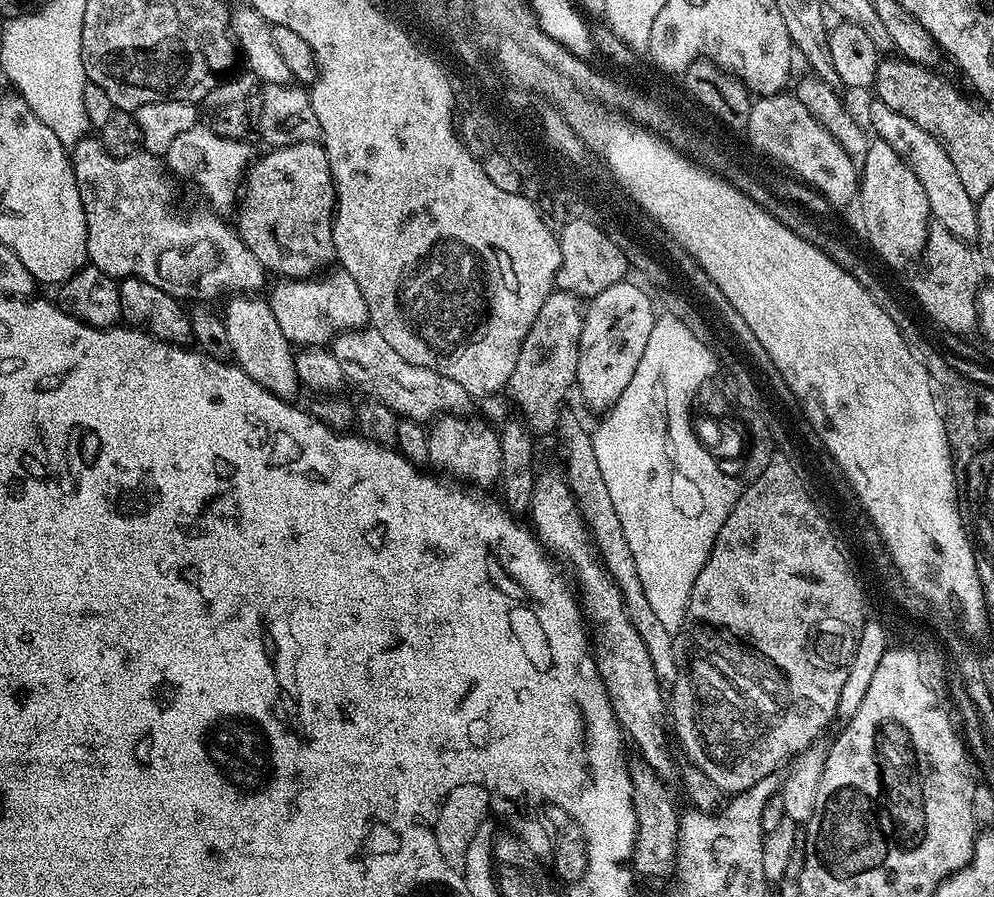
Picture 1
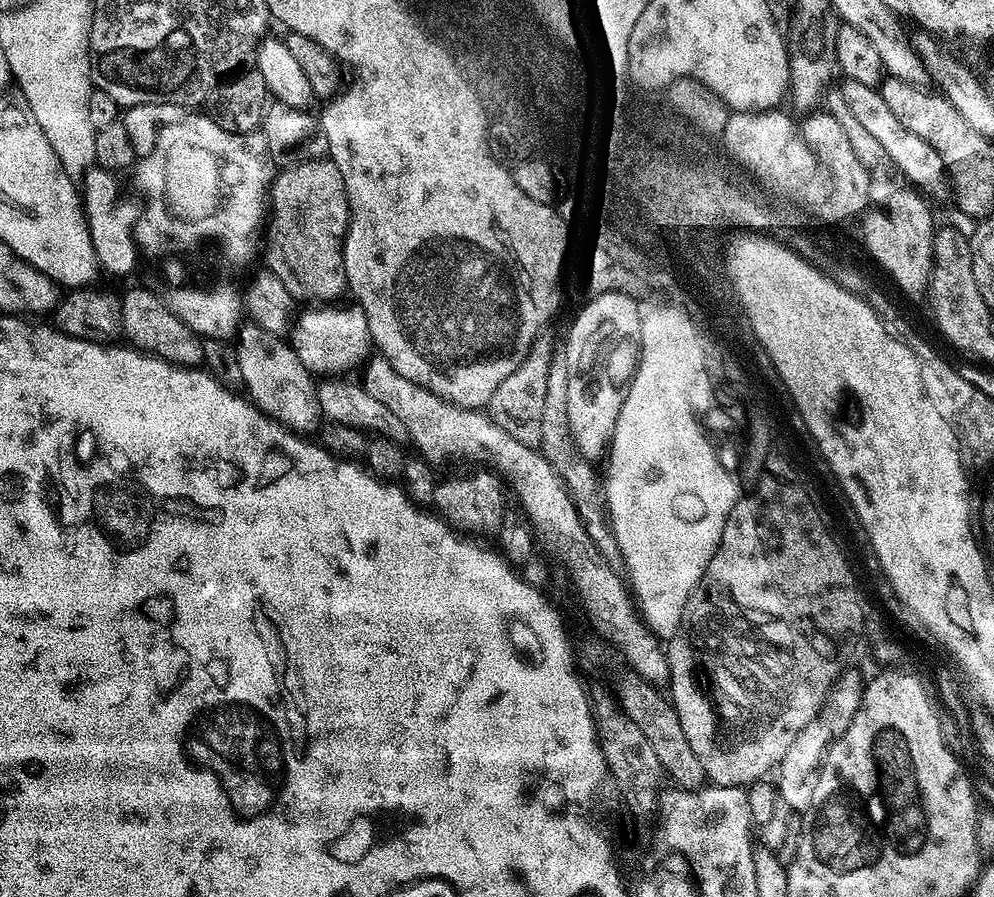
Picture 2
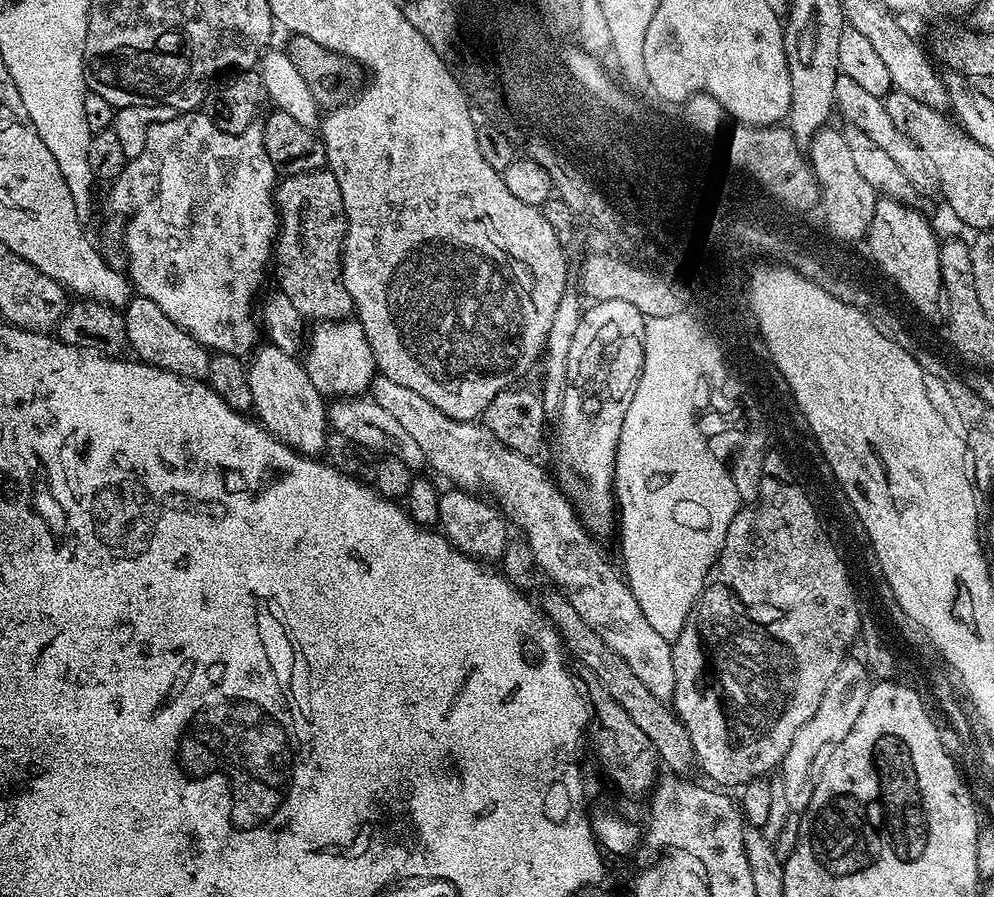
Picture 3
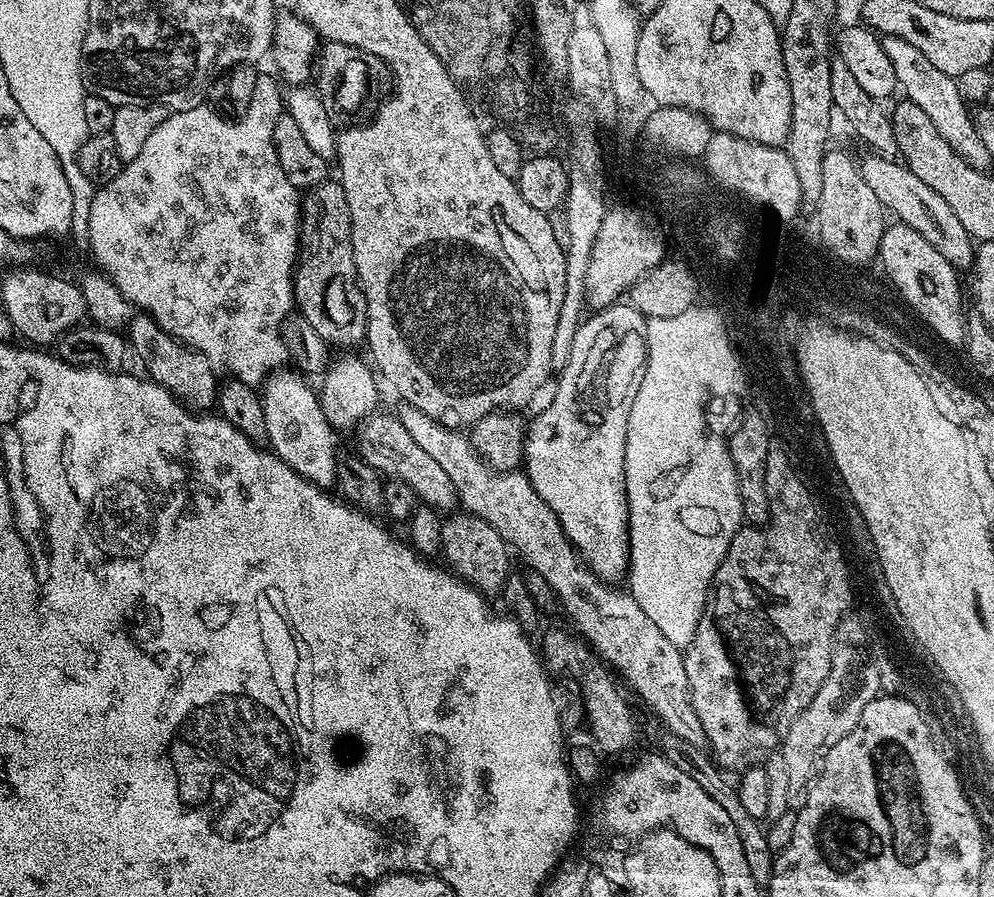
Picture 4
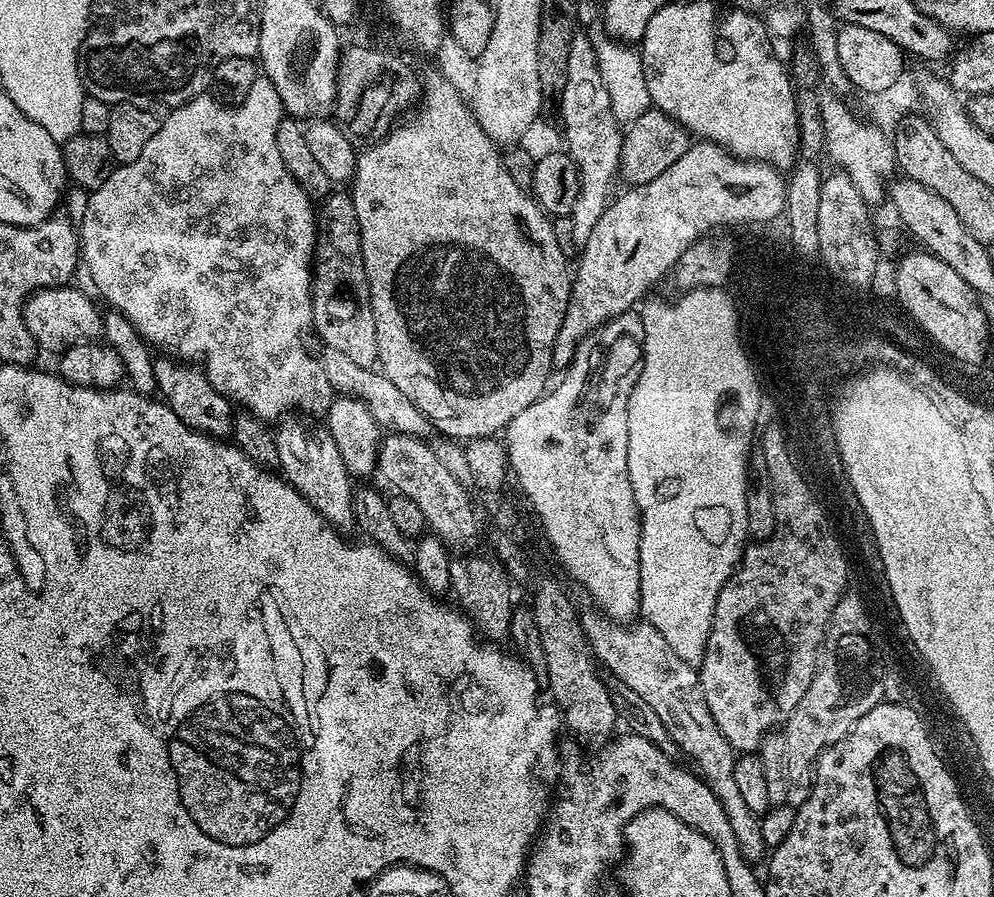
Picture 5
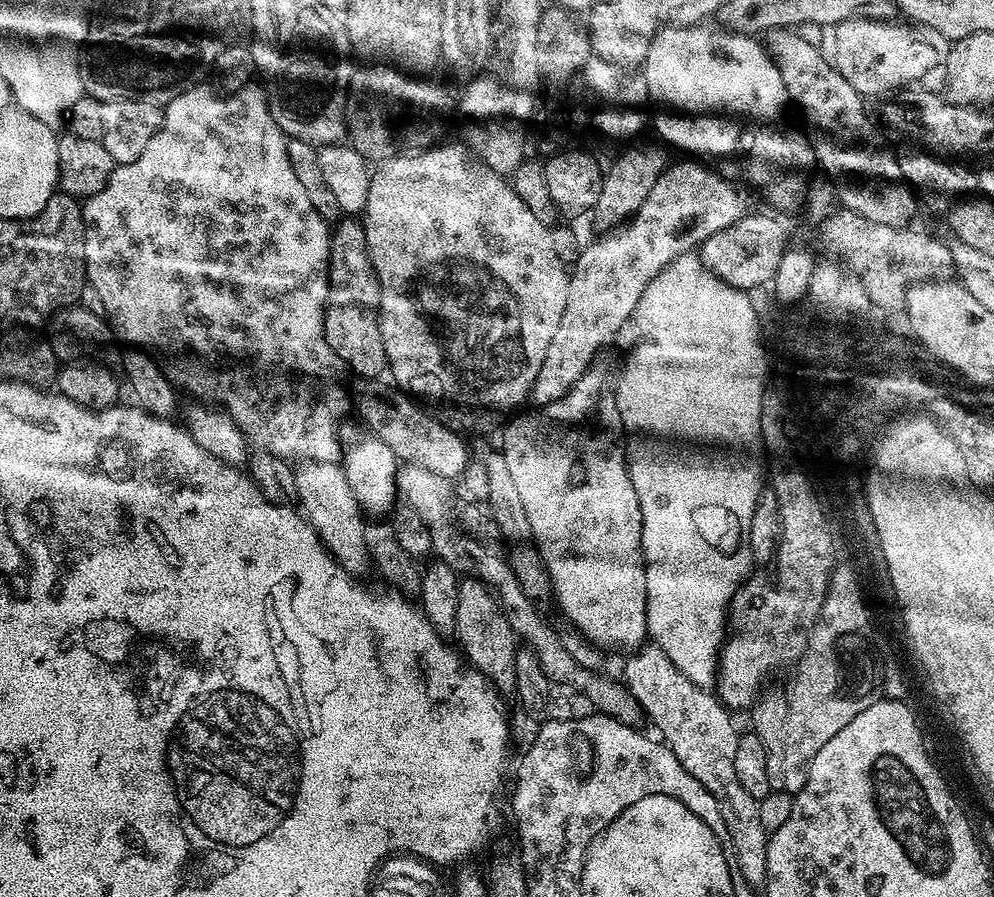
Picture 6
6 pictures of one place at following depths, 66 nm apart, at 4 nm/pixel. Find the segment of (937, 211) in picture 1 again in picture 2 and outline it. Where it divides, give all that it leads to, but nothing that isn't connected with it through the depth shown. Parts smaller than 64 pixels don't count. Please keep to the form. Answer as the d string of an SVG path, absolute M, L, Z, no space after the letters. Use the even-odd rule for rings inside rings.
M845 79L843 83L842 91L850 114L854 114L854 118L858 118L863 128L880 143L885 157L889 161L892 159L893 166L897 168L895 171L913 188L923 193L929 201L944 200L947 196L949 199L950 179L938 150L934 150L930 142L918 138L918 134L906 130L906 126L902 126L902 121L890 110L890 106L886 106L886 102L882 102L882 98L874 94L873 88L862 86L862 82L854 82L850 79Z

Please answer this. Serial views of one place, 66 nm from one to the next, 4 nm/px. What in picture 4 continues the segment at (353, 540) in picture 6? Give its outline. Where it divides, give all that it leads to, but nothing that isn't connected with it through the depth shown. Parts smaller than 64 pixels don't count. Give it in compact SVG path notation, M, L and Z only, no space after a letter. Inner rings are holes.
M287 368L269 373L262 386L261 400L266 416L266 432L271 451L300 476L328 490L336 482L336 432L321 408L319 395L302 380L297 371Z

